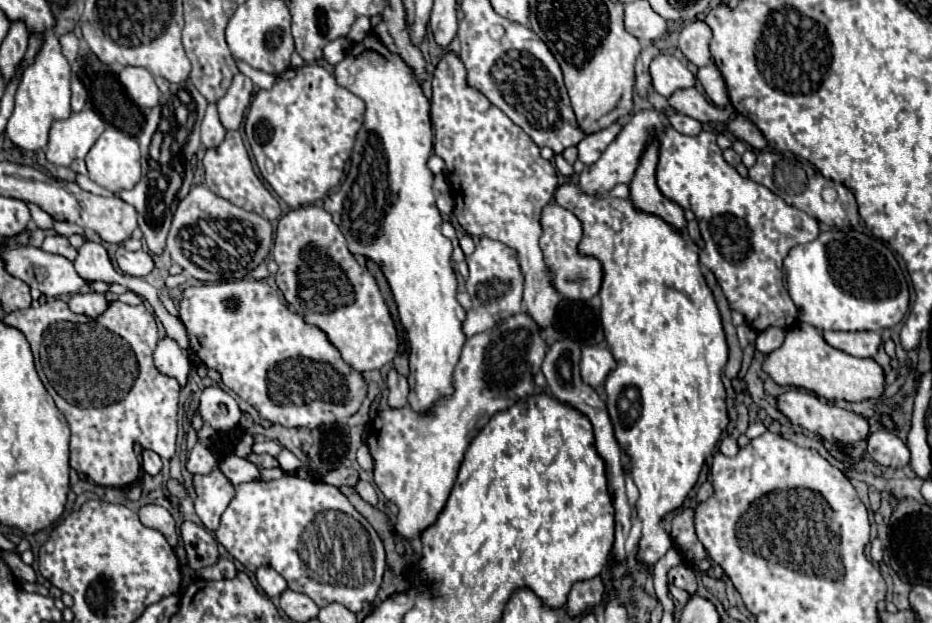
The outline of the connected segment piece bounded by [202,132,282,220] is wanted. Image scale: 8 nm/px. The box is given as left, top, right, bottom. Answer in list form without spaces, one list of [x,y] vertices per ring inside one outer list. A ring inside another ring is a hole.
[[[226,132],[226,138],[222,140],[222,144],[218,148],[206,150],[204,154],[204,170],[206,170],[206,186],[216,192],[218,196],[230,200],[232,204],[248,210],[248,212],[256,212],[260,216],[266,216],[268,220],[276,220],[280,218],[282,210],[278,200],[264,188],[264,184],[260,182],[260,178],[256,176],[250,156],[242,144],[242,136],[240,132]]]

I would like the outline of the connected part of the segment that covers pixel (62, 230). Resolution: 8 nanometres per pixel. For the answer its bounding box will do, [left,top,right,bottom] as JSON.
[53,220,85,238]

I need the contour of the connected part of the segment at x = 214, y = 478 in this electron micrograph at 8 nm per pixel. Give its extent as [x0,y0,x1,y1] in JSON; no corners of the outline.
[192,464,236,532]

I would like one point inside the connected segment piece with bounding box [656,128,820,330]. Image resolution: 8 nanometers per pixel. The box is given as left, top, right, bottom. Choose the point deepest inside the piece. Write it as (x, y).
(747, 231)

